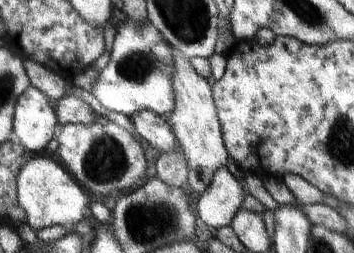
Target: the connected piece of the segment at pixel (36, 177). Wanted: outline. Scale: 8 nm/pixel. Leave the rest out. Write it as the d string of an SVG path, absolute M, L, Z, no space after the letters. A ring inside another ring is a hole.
M46 155L22 161L17 167L17 198L26 212L24 223L35 232L50 226L70 228L78 223L91 208L90 195L68 173L68 170Z

